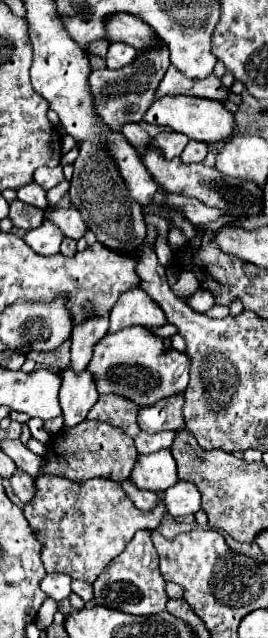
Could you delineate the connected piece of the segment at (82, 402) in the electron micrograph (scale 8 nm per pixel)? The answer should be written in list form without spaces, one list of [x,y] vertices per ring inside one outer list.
[[[69,368],[61,374],[61,390],[59,390],[59,402],[65,418],[65,426],[77,426],[85,420],[91,406],[97,402],[99,392],[95,390],[95,380],[91,378],[89,370],[83,370],[79,374],[71,372]]]

